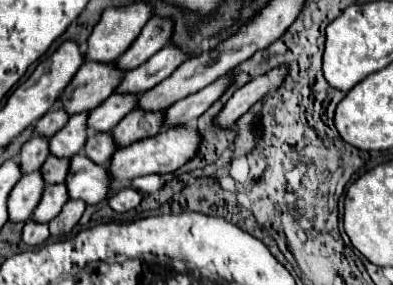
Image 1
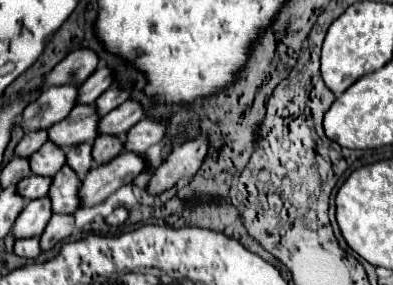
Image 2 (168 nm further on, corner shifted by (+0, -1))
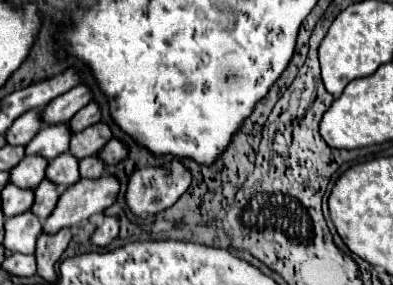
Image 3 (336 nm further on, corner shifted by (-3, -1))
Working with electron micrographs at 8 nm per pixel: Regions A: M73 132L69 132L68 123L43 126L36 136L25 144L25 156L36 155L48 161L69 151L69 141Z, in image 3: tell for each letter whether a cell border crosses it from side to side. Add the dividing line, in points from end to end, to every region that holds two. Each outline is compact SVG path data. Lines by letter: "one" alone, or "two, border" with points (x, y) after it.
A: one

